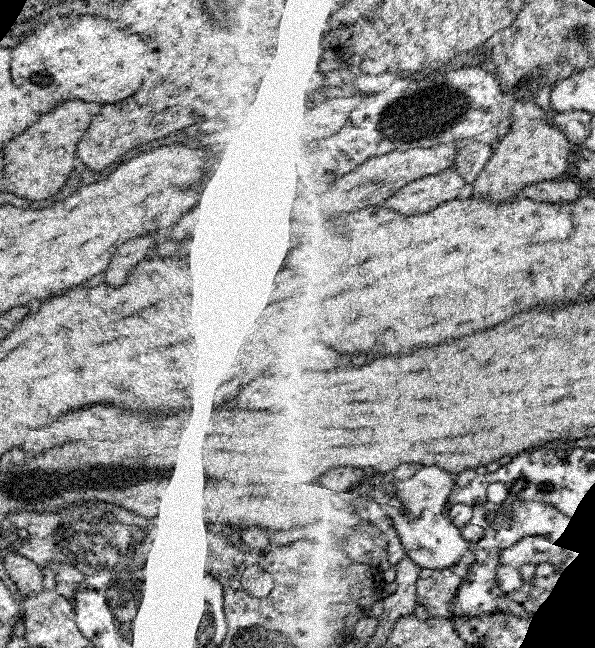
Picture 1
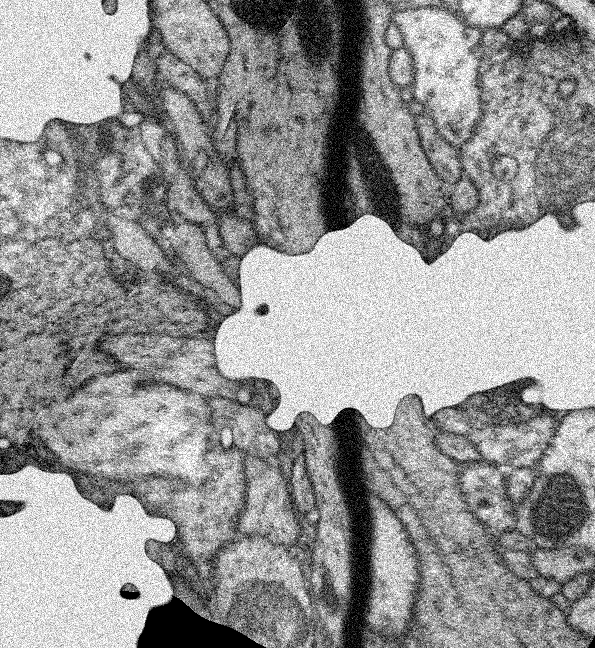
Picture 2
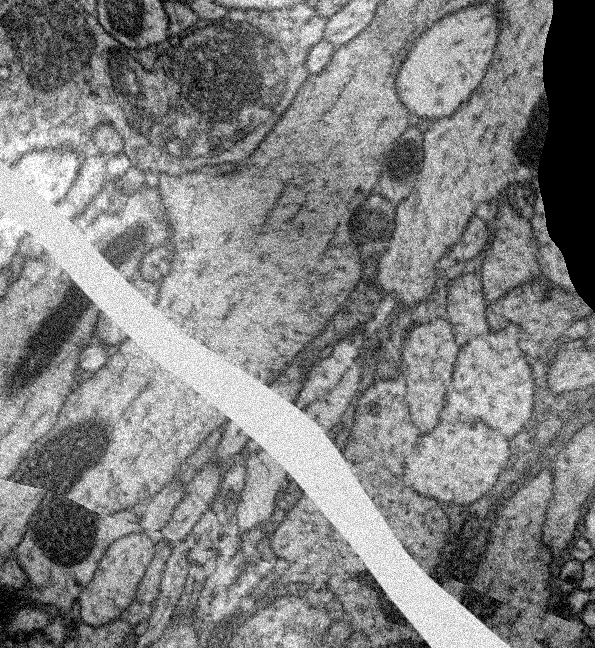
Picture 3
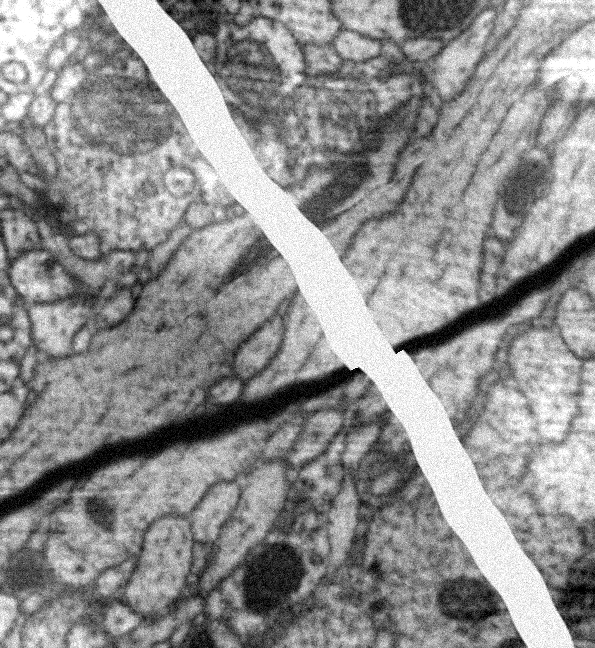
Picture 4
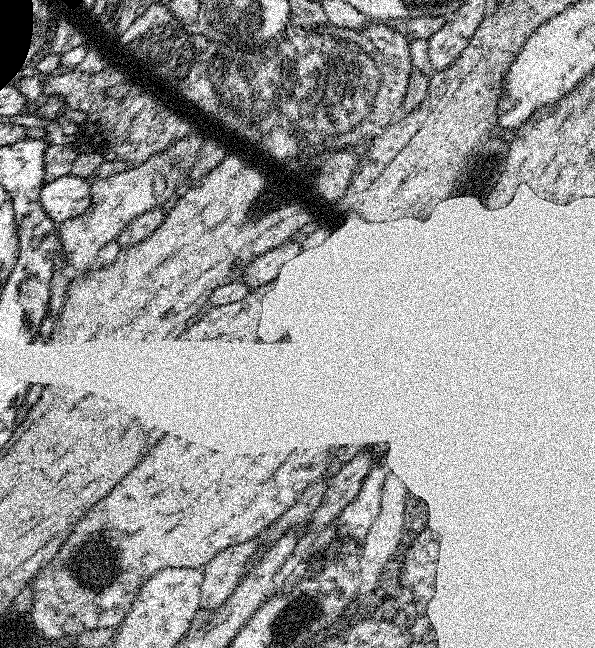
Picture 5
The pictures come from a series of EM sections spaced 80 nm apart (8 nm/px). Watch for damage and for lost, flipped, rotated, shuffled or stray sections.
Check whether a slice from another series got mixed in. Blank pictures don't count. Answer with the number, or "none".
none

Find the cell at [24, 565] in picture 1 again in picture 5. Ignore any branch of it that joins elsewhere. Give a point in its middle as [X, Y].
[339, 12]

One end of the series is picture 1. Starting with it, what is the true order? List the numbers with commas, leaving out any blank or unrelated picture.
1, 4, 5, 2, 3

